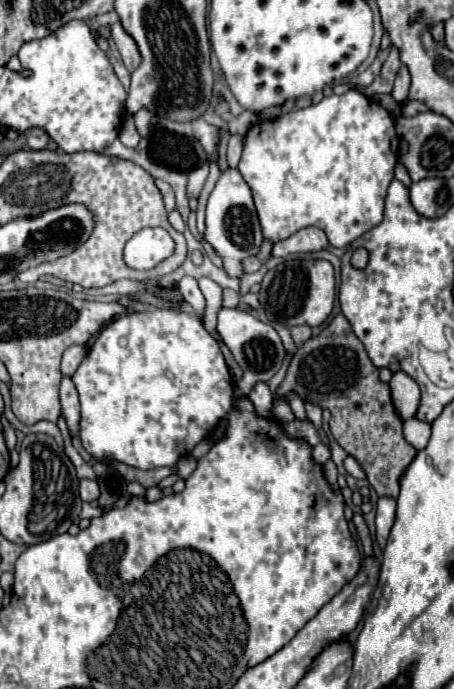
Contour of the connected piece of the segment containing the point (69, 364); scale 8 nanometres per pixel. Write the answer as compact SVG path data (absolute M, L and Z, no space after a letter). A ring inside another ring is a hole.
M84 344L70 346L62 356L62 374L72 376L76 372L76 368L80 366L80 362L86 358L86 354L88 354L88 348Z

